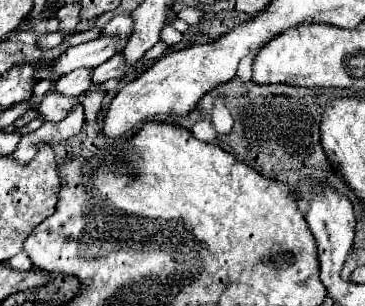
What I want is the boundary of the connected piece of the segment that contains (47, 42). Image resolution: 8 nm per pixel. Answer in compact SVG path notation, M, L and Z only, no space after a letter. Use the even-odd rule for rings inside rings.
M53 32L53 34L43 34L43 36L39 36L37 46L39 46L39 48L55 48L57 44L61 44L61 42L63 42L63 38L65 38L65 36L61 36L59 32Z

